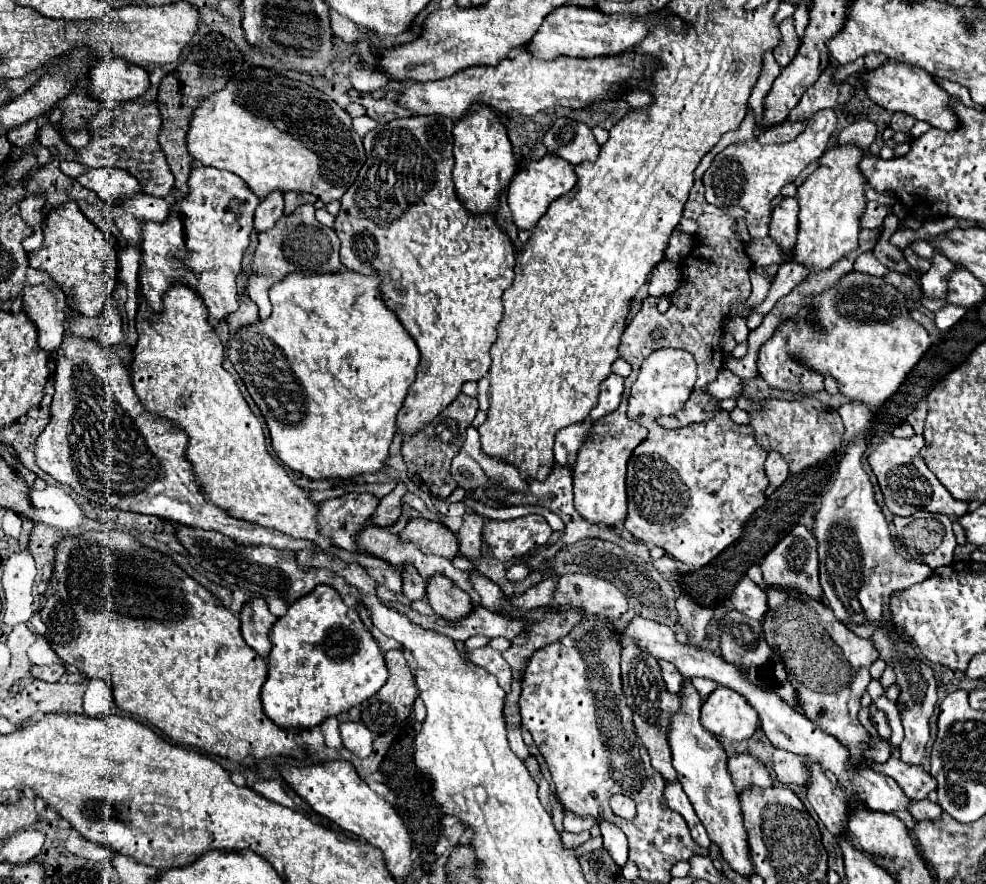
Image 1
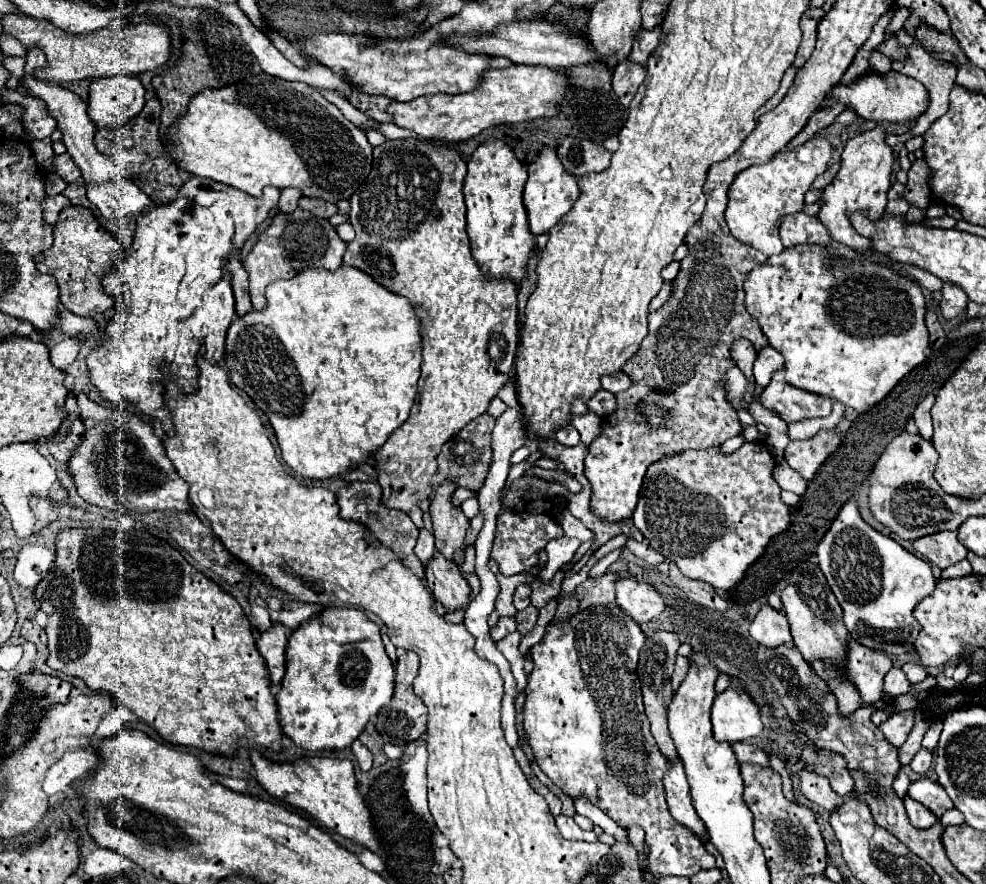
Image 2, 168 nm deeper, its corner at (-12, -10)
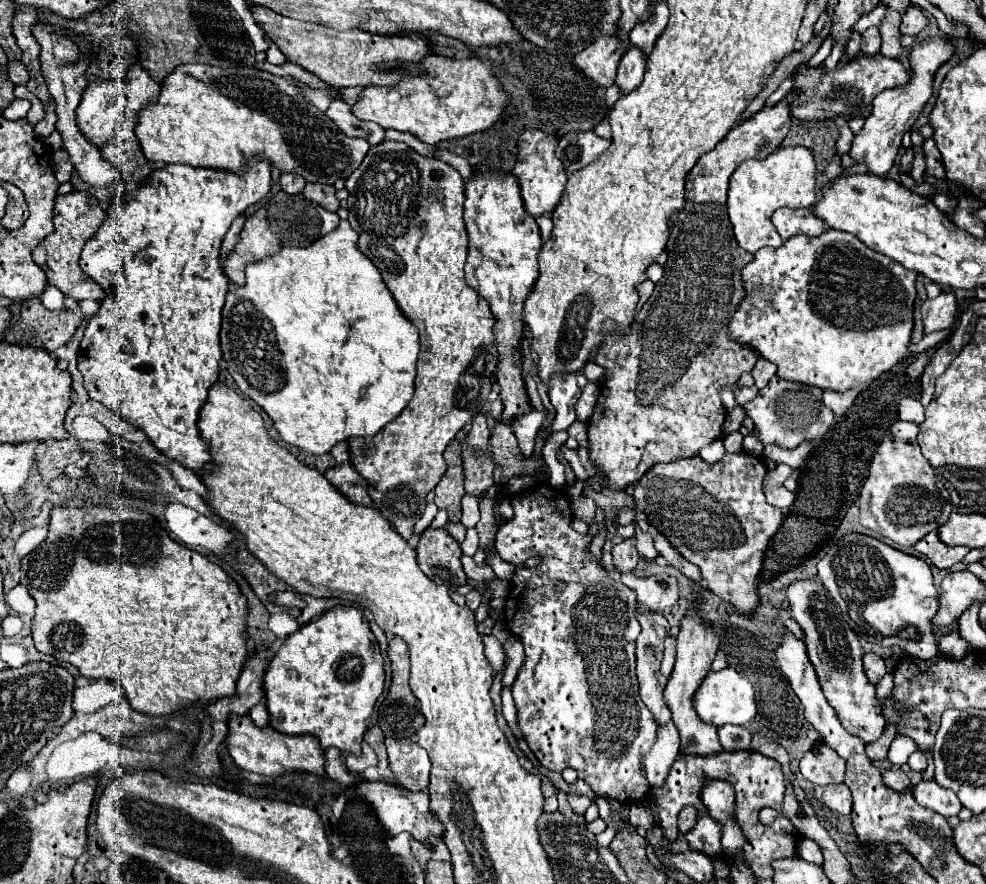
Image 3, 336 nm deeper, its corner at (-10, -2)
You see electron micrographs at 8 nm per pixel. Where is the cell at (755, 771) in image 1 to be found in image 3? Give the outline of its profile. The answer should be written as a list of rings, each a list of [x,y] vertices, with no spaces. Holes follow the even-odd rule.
[[[725,724],[719,728],[719,742],[723,750],[733,752],[733,750],[747,750],[751,744],[751,732],[745,726],[735,726],[735,724]]]

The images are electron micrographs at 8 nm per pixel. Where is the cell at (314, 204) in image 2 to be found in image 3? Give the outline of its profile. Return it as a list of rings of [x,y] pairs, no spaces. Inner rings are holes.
[[[307,184],[305,190],[303,190],[305,198],[321,204],[323,208],[331,210],[331,212],[337,212],[339,208],[339,200],[335,198],[335,188],[333,186],[327,186],[327,184]]]

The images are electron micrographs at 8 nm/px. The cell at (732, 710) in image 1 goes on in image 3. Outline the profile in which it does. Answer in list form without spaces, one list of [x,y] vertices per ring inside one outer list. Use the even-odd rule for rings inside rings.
[[[723,668],[719,672],[709,670],[705,680],[701,682],[699,690],[693,696],[693,708],[697,710],[699,718],[715,724],[715,726],[723,726],[723,724],[747,724],[755,718],[757,714],[757,702],[755,702],[755,690],[751,686],[751,682],[747,678],[743,678],[739,672],[735,672],[733,668]]]

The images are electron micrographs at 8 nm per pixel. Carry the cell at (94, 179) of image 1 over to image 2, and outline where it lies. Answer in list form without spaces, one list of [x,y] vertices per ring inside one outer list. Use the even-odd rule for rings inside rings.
[[[37,50],[29,52],[29,54],[25,56],[25,60],[27,60],[27,62],[25,62],[23,84],[31,90],[31,94],[33,94],[35,98],[41,98],[41,100],[47,104],[51,116],[57,120],[57,126],[63,130],[63,144],[67,146],[67,152],[73,156],[75,164],[77,164],[77,166],[81,168],[81,172],[83,172],[83,180],[85,180],[87,184],[103,184],[103,182],[115,180],[115,178],[121,174],[121,170],[119,170],[111,160],[107,160],[103,154],[99,154],[99,152],[95,150],[95,146],[93,146],[93,132],[95,132],[97,126],[95,126],[93,120],[87,116],[87,106],[81,102],[81,98],[79,98],[77,94],[73,94],[73,92],[61,88],[61,86],[51,84],[51,82],[37,82],[37,78],[33,76],[33,68],[45,66],[45,56],[41,56],[41,52],[37,52]]]

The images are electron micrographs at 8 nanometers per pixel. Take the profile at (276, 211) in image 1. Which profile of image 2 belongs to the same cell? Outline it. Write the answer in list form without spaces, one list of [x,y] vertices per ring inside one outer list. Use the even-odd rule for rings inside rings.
[[[289,188],[289,190],[281,190],[281,198],[279,198],[279,212],[293,212],[297,208],[297,200],[301,198],[301,190],[299,188]]]

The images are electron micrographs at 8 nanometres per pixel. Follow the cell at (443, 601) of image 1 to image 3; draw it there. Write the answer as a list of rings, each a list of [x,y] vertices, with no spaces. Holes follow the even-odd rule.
[[[427,528],[417,544],[417,564],[435,582],[449,588],[463,586],[467,576],[461,564],[461,546],[445,528]]]

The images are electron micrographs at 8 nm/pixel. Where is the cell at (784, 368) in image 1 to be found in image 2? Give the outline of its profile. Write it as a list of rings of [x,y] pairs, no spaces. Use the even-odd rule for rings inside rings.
[[[783,368],[775,370],[769,386],[761,394],[763,406],[779,412],[785,422],[819,418],[819,416],[831,414],[833,402],[829,396],[821,396],[821,394],[795,388],[785,380],[783,374],[785,374]]]

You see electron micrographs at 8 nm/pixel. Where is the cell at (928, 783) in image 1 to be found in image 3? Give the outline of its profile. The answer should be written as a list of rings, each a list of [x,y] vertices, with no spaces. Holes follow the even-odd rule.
[[[935,780],[919,782],[915,786],[915,800],[921,806],[931,808],[943,816],[957,816],[959,810],[963,808],[959,798],[955,796],[955,792],[941,788],[939,784],[935,784]]]

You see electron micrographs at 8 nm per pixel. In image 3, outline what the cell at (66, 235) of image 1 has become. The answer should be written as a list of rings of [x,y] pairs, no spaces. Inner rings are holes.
[[[87,192],[57,194],[55,208],[53,208],[55,230],[43,242],[39,242],[39,246],[33,250],[33,260],[45,272],[47,282],[57,286],[63,294],[75,298],[77,302],[81,302],[85,298],[101,302],[101,298],[105,296],[103,288],[95,280],[85,276],[85,272],[81,272],[81,268],[79,268],[79,254],[81,254],[85,242],[99,230],[103,220],[105,220],[105,212],[97,204],[97,200],[91,198]]]

